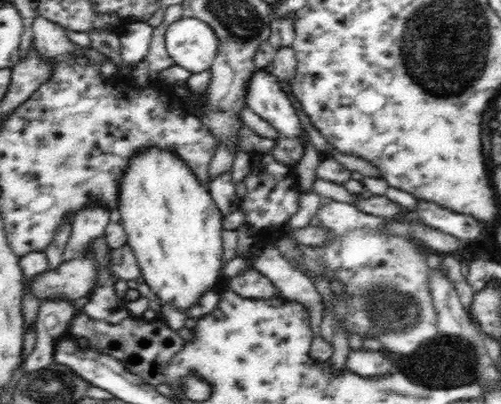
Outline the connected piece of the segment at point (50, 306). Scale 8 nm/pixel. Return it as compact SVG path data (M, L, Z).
M46 298L40 302L35 322L36 344L33 351L21 364L23 374L46 368L54 364L56 340L65 334L70 321L79 314L72 300L63 298Z

